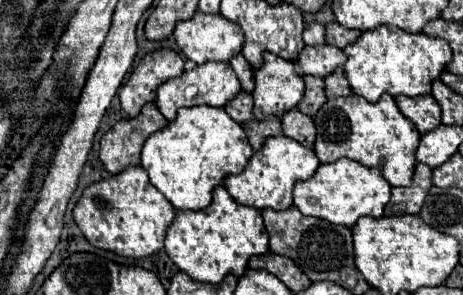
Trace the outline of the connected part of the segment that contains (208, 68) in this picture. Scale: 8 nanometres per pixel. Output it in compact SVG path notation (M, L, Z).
M206 62L196 66L190 72L184 72L178 78L172 78L160 84L156 90L156 106L166 120L174 120L176 110L182 106L200 106L200 104L224 106L238 92L240 92L240 82L228 62Z

